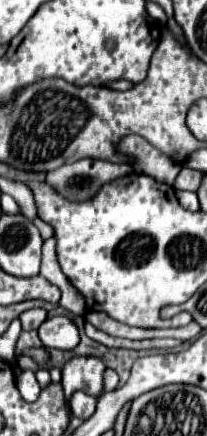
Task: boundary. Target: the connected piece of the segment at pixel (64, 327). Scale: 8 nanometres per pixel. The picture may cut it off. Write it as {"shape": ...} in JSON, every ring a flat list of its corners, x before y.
{"shape":[[53,316,39,326,39,338,43,346,57,350,73,350,79,344,79,330,67,316]]}

